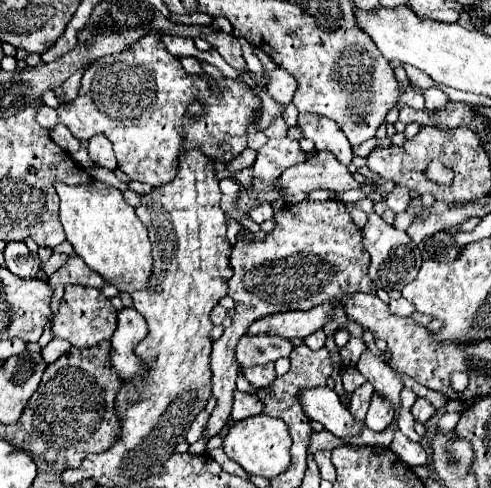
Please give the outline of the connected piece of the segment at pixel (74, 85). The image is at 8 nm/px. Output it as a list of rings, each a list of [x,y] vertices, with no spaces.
[[[78,69],[78,73],[74,73],[74,75],[70,75],[64,83],[62,83],[62,93],[64,93],[64,97],[66,97],[66,103],[70,101],[70,99],[76,99],[76,95],[78,95],[78,87],[80,87],[80,77],[82,77],[82,73],[84,73],[84,69]]]

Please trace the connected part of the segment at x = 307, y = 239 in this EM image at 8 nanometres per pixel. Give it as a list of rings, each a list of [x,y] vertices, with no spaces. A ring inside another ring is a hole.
[[[302,201],[298,205],[286,205],[280,211],[276,211],[276,227],[272,233],[266,235],[262,241],[236,241],[230,257],[230,265],[234,269],[234,275],[228,283],[228,295],[236,301],[236,315],[232,317],[232,325],[224,329],[222,337],[214,341],[212,355],[210,355],[210,367],[212,367],[212,395],[216,397],[216,407],[210,413],[210,419],[204,427],[202,437],[210,439],[220,433],[220,429],[226,425],[230,411],[232,411],[232,401],[234,401],[234,391],[236,391],[236,375],[238,375],[238,363],[234,355],[234,347],[238,339],[248,331],[250,323],[272,313],[280,311],[306,311],[316,305],[324,305],[330,301],[340,301],[348,293],[364,291],[364,293],[374,293],[376,285],[368,277],[368,263],[370,255],[362,247],[362,231],[352,223],[346,207],[342,201]]]

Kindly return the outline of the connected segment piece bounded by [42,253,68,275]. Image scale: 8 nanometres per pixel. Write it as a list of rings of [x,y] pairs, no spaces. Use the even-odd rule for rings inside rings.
[[[52,253],[52,257],[48,259],[48,263],[42,265],[42,269],[44,269],[48,275],[52,275],[54,271],[58,271],[58,269],[66,263],[66,259],[68,259],[66,253]]]

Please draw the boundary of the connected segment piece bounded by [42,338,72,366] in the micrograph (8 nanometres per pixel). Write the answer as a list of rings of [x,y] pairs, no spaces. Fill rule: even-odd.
[[[54,338],[42,349],[42,357],[44,362],[47,366],[54,363],[54,361],[56,361],[60,356],[69,352],[71,347],[72,345],[70,342],[59,338]]]

